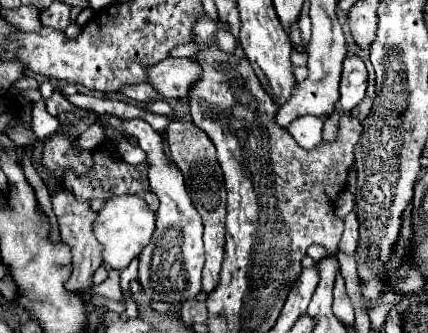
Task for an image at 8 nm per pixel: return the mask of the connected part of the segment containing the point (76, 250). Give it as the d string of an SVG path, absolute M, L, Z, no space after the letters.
M60 185L58 189L52 189L52 205L54 205L54 213L58 217L58 227L60 227L60 237L72 247L72 263L74 263L74 271L66 283L66 289L70 291L86 291L92 285L92 275L94 271L104 263L102 261L102 245L98 245L98 239L92 233L92 223L96 221L96 211L92 211L88 201L76 201L74 195Z

